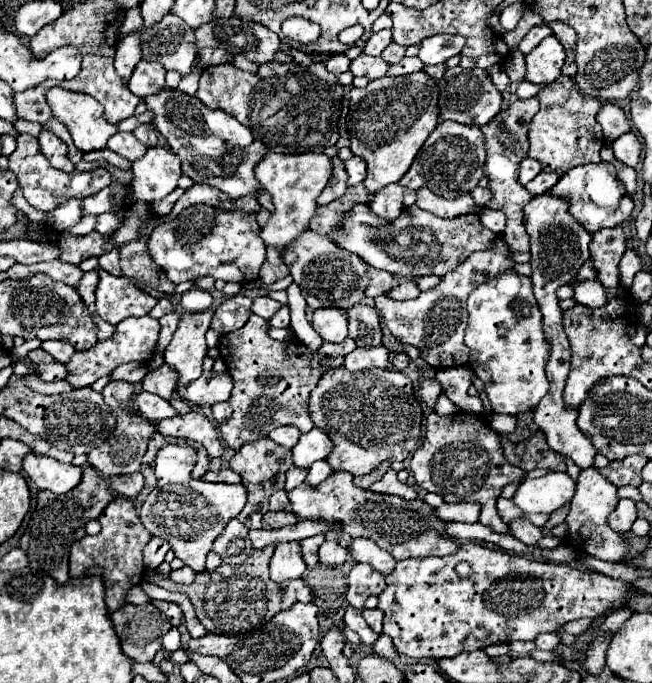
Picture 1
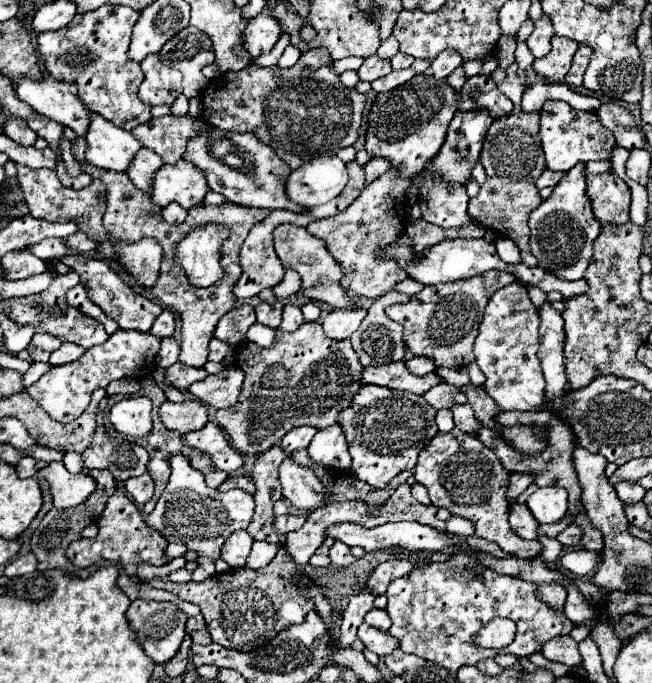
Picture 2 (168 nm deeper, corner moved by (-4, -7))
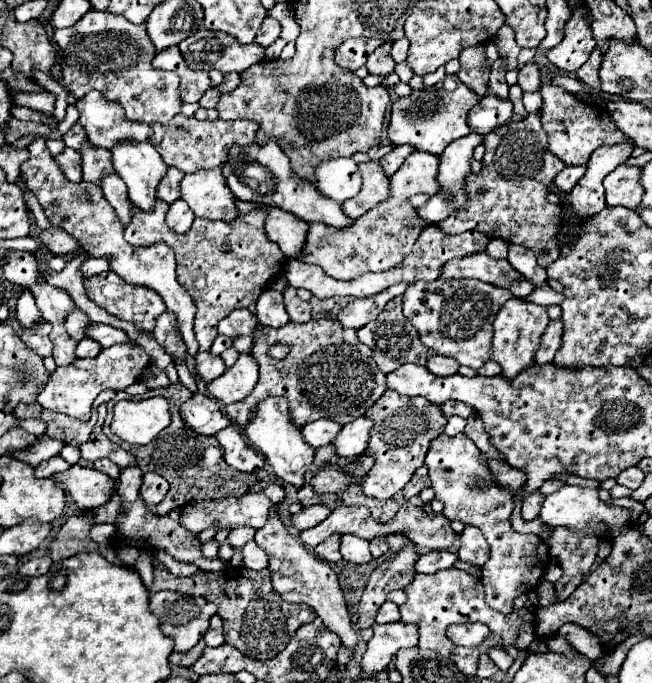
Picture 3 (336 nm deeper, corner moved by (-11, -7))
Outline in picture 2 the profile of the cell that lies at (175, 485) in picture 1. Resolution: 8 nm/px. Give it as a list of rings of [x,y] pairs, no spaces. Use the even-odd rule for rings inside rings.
[[[177,453],[169,457],[171,477],[161,493],[155,509],[147,515],[147,525],[155,531],[161,531],[161,535],[173,543],[185,543],[189,551],[197,553],[197,569],[193,571],[193,581],[201,583],[207,577],[215,575],[215,561],[221,555],[221,547],[225,539],[237,531],[247,529],[253,517],[253,495],[245,493],[241,489],[231,489],[227,493],[221,493],[217,489],[207,487],[203,473],[197,471],[189,457]]]

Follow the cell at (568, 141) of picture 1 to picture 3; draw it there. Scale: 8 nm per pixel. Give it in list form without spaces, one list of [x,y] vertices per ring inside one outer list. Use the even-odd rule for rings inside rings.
[[[548,67],[540,70],[541,87],[540,95],[544,99],[544,105],[540,109],[540,121],[548,135],[548,151],[556,157],[560,157],[566,165],[586,165],[590,155],[600,145],[614,145],[626,139],[626,135],[618,129],[612,117],[604,111],[604,105],[600,103],[586,103],[578,99],[576,95],[568,93],[564,87],[552,85],[552,73]]]

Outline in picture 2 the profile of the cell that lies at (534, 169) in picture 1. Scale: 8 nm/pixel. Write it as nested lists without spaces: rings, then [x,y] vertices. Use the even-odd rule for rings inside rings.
[[[545,169],[545,171],[539,175],[539,179],[535,181],[535,185],[537,185],[537,189],[543,189],[543,187],[555,187],[555,185],[559,183],[561,177],[563,177],[563,173],[555,173],[555,171]]]

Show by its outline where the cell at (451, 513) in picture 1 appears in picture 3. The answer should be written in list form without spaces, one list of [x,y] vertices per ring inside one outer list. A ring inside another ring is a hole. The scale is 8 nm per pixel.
[[[466,527],[464,533],[460,535],[460,543],[462,545],[460,545],[458,557],[462,561],[482,567],[490,559],[490,547],[488,547],[484,535],[480,535],[480,531],[476,531],[476,527]]]

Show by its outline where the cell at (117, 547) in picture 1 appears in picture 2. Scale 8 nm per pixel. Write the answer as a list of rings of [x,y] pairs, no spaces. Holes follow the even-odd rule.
[[[117,491],[109,499],[101,519],[97,521],[97,527],[99,527],[97,537],[79,539],[67,547],[67,559],[77,569],[87,569],[87,567],[97,565],[101,561],[115,561],[115,563],[123,565],[127,575],[135,575],[137,567],[141,563],[149,563],[149,565],[163,565],[165,563],[165,547],[167,547],[165,537],[147,527],[141,511],[133,505],[131,499],[125,497],[123,491]]]

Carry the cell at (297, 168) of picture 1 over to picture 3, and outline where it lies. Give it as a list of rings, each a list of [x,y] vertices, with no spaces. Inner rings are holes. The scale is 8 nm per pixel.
[[[344,157],[322,163],[316,169],[316,179],[320,193],[338,203],[356,197],[362,187],[358,165],[352,159],[344,159]]]

